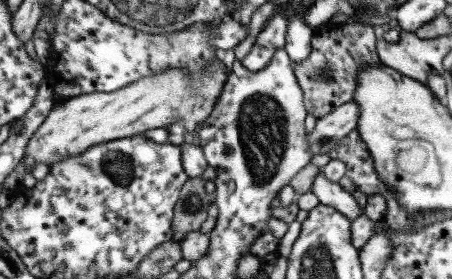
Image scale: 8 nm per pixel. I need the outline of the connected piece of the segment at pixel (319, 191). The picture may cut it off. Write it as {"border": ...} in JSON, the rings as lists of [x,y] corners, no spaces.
{"border":[[[319,172],[317,178],[313,180],[311,192],[317,196],[321,204],[335,208],[350,221],[357,220],[359,216],[364,214],[364,209],[359,207],[357,199],[339,183],[327,180],[323,172]]]}

